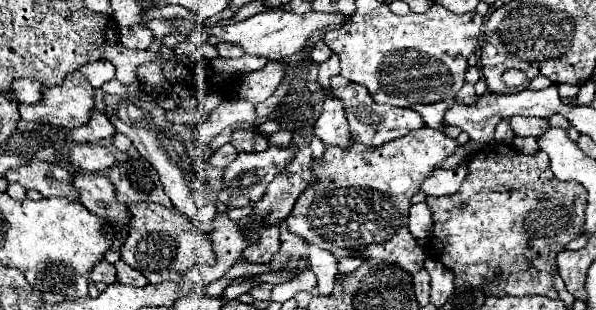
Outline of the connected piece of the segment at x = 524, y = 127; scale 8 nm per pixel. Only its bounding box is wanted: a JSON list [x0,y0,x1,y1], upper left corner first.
[509,116,551,138]

